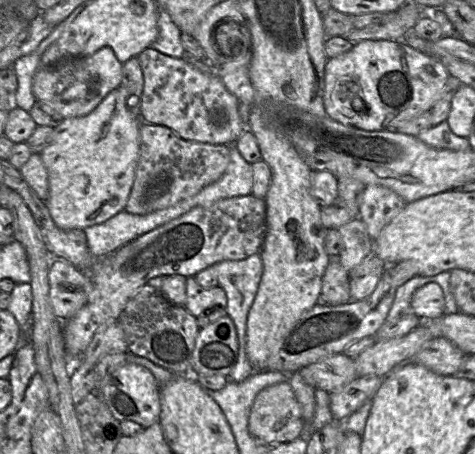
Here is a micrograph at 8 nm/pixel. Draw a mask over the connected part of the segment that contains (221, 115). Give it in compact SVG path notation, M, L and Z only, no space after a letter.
M152 47L143 50L137 59L143 74L143 92L139 106L142 122L165 126L188 141L212 145L233 144L247 129L239 114L239 100L225 88L218 75L203 73L182 58L162 54Z

